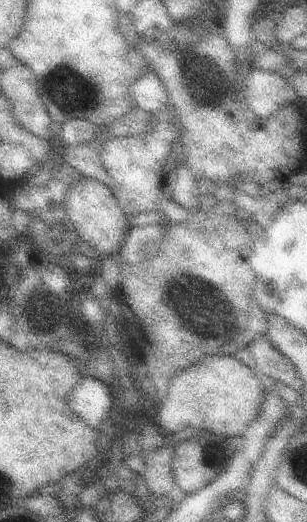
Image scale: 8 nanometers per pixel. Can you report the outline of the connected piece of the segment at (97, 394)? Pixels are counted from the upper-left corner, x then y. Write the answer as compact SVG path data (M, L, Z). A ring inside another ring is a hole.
M82 377L68 395L68 407L96 431L104 419L112 417L110 409L114 407L114 395L100 379Z

